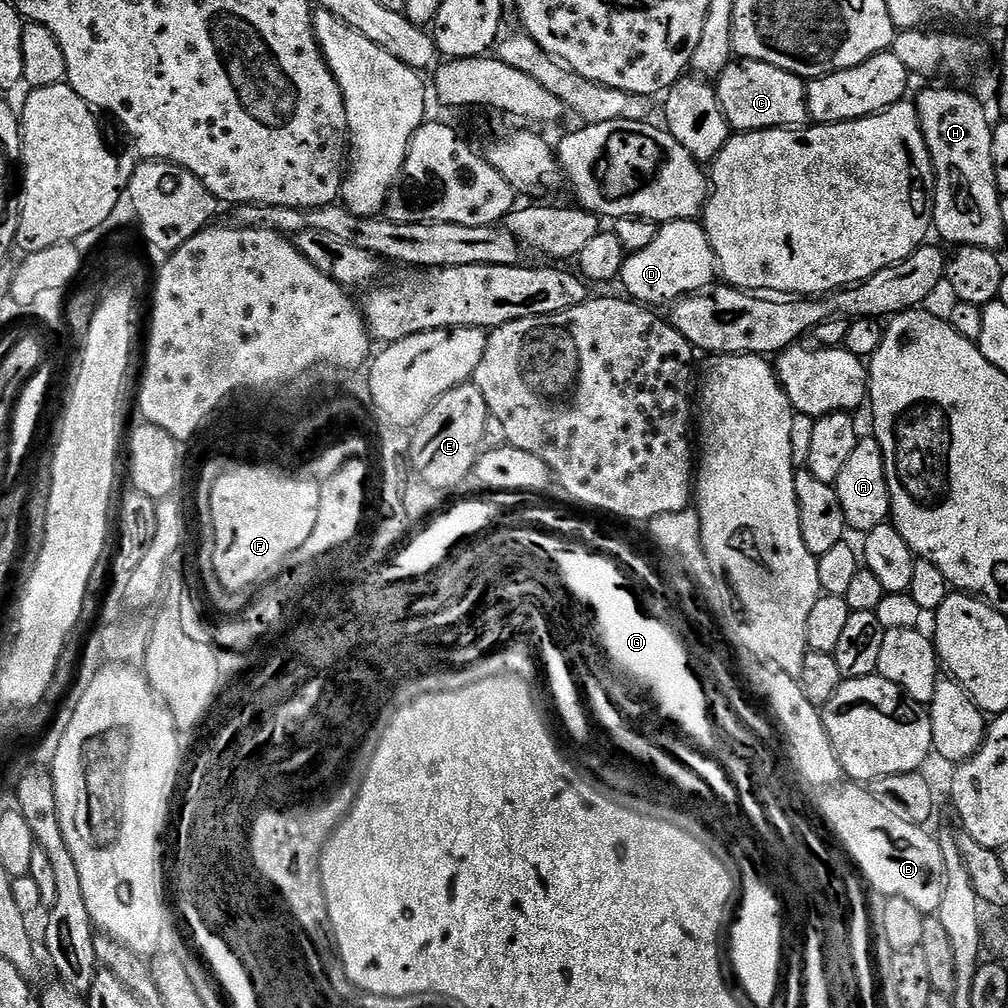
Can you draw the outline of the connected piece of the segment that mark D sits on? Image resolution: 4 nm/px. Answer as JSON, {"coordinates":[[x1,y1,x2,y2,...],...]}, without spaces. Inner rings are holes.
{"coordinates":[[679,220,660,225,654,242,650,242,646,250,631,253,625,259,618,280,624,283,625,290,629,292,625,293,633,301,645,306,657,306,711,289,712,279,717,279,717,276,716,255,704,232,703,223]]}

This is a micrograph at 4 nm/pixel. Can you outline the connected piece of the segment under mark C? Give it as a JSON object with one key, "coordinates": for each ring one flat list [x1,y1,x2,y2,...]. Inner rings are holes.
{"coordinates":[[736,58,722,70,714,87,724,116,736,132,758,134,767,128,794,128,809,123,805,81,778,66]]}

